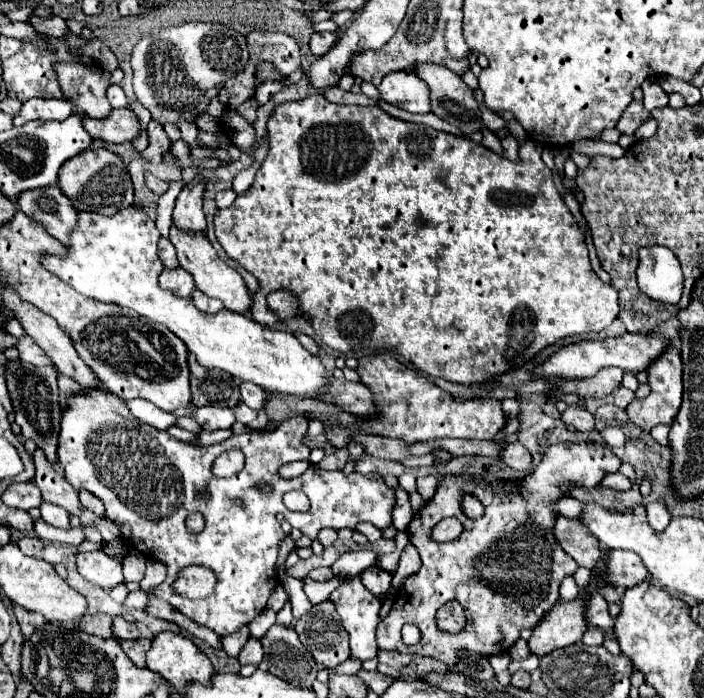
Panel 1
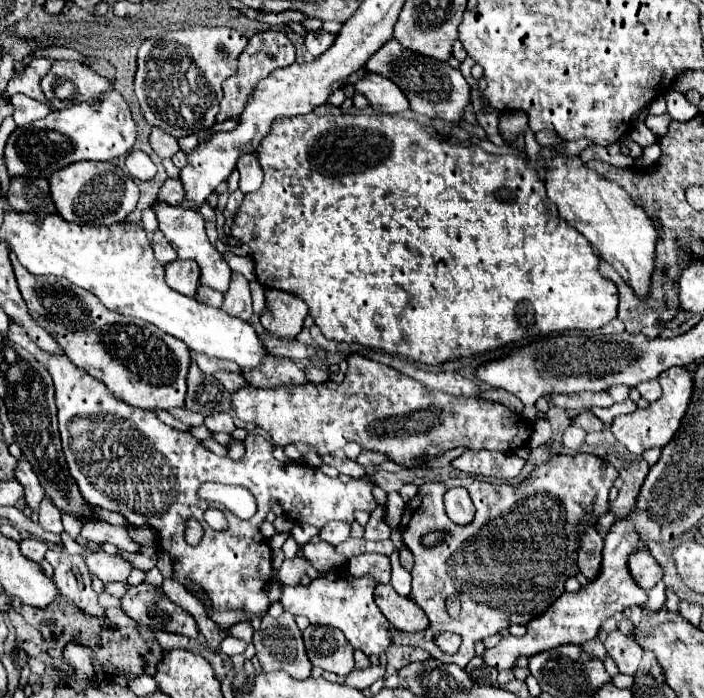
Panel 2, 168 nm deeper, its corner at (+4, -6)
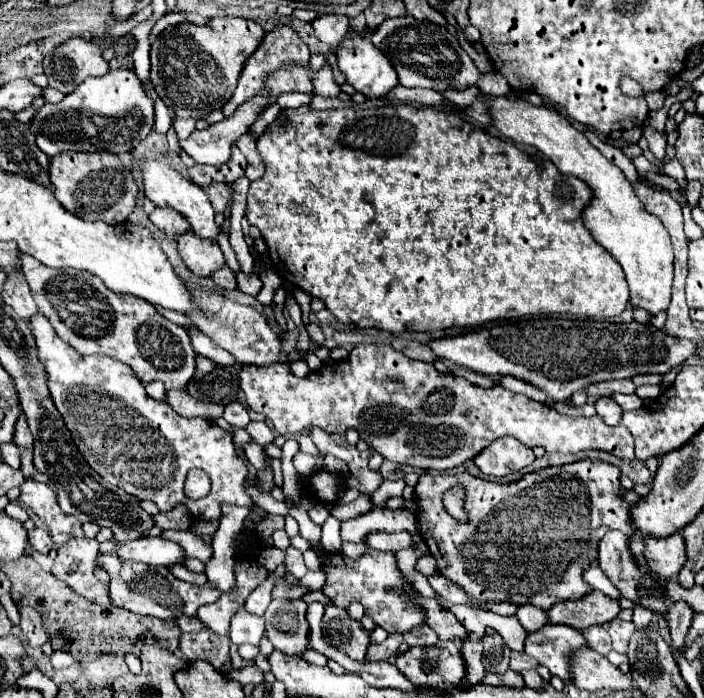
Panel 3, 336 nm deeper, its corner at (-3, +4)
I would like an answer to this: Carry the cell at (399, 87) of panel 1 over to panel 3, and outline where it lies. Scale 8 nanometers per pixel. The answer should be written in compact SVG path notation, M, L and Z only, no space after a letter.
M368 37L344 39L334 53L342 75L358 93L364 93L366 97L384 97L398 85L390 61L370 43Z

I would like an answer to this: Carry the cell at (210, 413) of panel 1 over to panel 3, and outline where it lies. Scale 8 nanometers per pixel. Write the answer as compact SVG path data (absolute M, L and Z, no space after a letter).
M232 401L226 405L224 409L224 419L232 425L232 427L246 427L250 423L250 417L248 417L248 409L238 403L238 401Z

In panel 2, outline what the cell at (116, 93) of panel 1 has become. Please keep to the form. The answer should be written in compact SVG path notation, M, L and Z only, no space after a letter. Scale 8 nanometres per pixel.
M113 89L103 95L99 105L71 105L63 111L53 111L49 117L17 127L3 151L3 163L9 177L31 177L49 179L55 171L75 161L111 161L131 151L135 141L135 121L131 119L129 105Z

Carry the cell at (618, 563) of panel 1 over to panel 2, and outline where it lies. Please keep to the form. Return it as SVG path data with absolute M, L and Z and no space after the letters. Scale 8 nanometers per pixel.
M639 549L639 551L631 553L627 567L629 567L633 581L645 591L649 591L663 577L659 563L653 559L653 555L647 549Z

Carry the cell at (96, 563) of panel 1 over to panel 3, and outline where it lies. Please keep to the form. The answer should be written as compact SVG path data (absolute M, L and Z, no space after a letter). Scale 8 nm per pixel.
M144 537L136 541L126 541L116 549L116 555L122 559L142 561L148 565L182 565L186 561L184 549L168 539L162 537Z

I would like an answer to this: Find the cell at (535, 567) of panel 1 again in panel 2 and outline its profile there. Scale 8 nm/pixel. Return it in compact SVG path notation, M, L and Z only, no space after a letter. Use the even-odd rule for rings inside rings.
M577 453L577 455L553 455L549 461L537 465L529 473L529 477L523 479L519 485L487 483L473 477L467 479L453 477L447 481L435 481L435 483L431 481L421 485L415 499L405 505L399 525L401 525L403 543L415 555L415 567L411 571L413 589L409 593L409 599L425 611L429 619L429 627L417 633L405 633L393 629L391 631L393 645L421 647L441 663L455 663L459 667L465 667L475 657L475 645L479 641L511 625L527 625L533 617L541 615L541 611L545 611L545 607L549 607L549 603L553 603L553 599L557 599L563 593L563 583L571 575L579 573L577 557L575 557L579 533L585 531L585 527L593 525L599 515L607 513L609 507L607 495L617 477L619 471L613 465L609 465L605 459L599 459L593 453ZM451 487L465 487L473 499L477 513L469 525L457 525L449 521L445 513L443 493ZM433 529L435 531L445 529L451 533L451 537L443 541L439 547L433 549L421 547L421 537ZM449 595L459 595L461 599L461 615L455 621L447 619L445 615L445 599ZM439 631L451 631L461 635L463 643L455 655L445 655L433 645L433 635Z

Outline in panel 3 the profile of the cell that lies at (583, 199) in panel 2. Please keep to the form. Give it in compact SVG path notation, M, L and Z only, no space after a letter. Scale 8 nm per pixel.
M486 95L486 103L488 113L492 117L492 125L504 137L540 149L562 173L572 173L592 187L594 199L584 211L584 223L586 229L592 231L594 239L624 269L630 287L632 307L640 307L650 315L666 311L670 305L670 289L674 275L672 243L664 225L660 225L660 221L656 221L656 217L652 217L644 209L644 205L640 205L624 173L614 163L610 163L596 147L592 147L588 139L578 129L574 129L560 113L544 105L532 105L524 99L514 101L506 95Z

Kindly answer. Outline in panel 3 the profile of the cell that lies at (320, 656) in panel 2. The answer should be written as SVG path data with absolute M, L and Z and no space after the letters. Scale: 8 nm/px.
M328 607L322 621L324 639L336 649L344 651L354 661L364 661L366 649L370 645L370 635L360 621L352 619L342 607Z

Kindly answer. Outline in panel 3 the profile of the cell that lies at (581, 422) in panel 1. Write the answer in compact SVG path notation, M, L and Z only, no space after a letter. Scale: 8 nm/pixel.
M600 397L596 403L594 403L598 415L608 423L608 425L618 425L620 423L620 417L622 417L622 409L620 405L612 399L612 397Z

